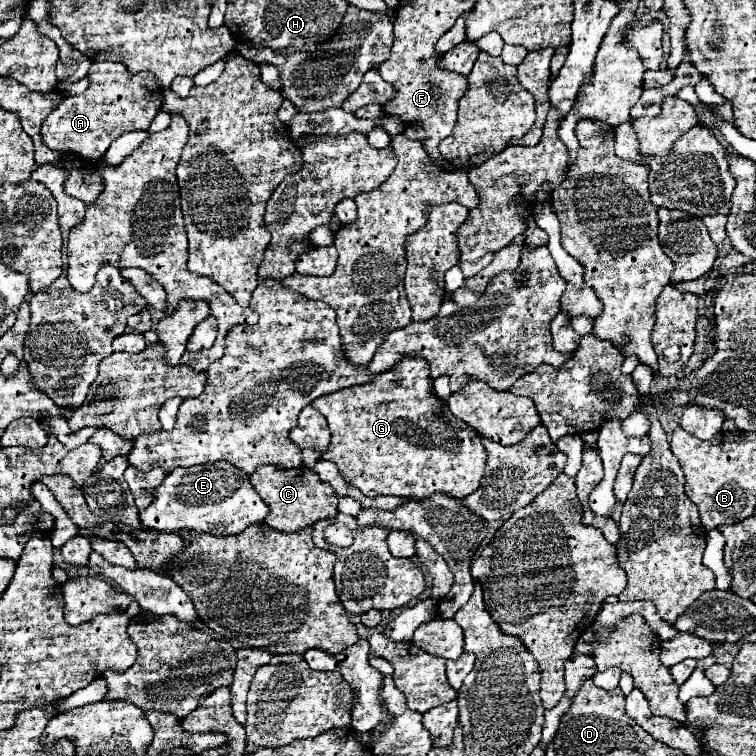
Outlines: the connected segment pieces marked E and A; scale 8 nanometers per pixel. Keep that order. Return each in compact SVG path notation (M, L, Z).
M216 461L172 469L162 485L156 487L156 497L150 507L140 513L140 521L144 527L160 531L194 529L214 535L236 535L252 523L262 523L268 513L270 509L252 487L248 475L230 463Z
M92 62L88 79L90 87L76 97L66 97L42 123L42 141L56 153L76 153L88 161L100 159L110 143L122 133L148 129L162 107L162 87L150 71L130 73L122 63Z

